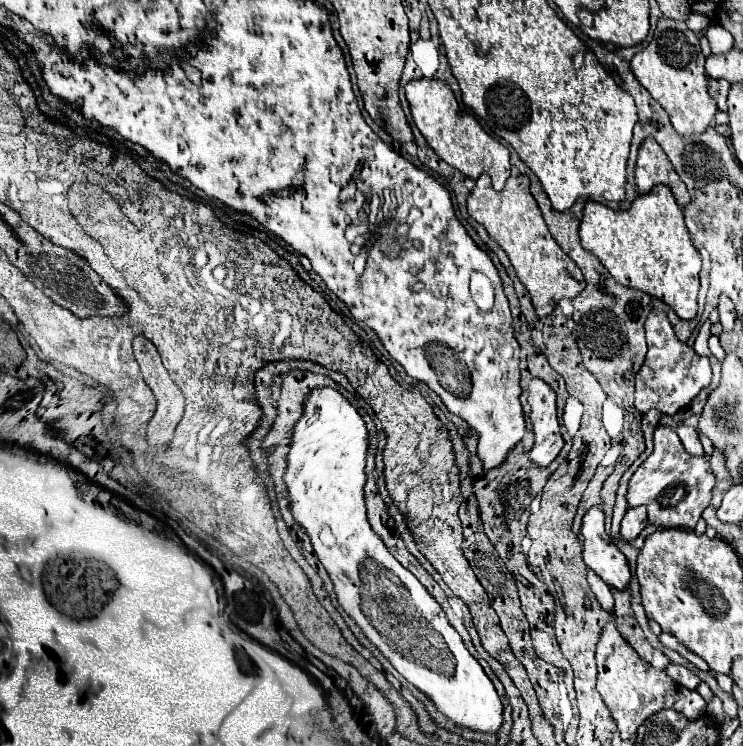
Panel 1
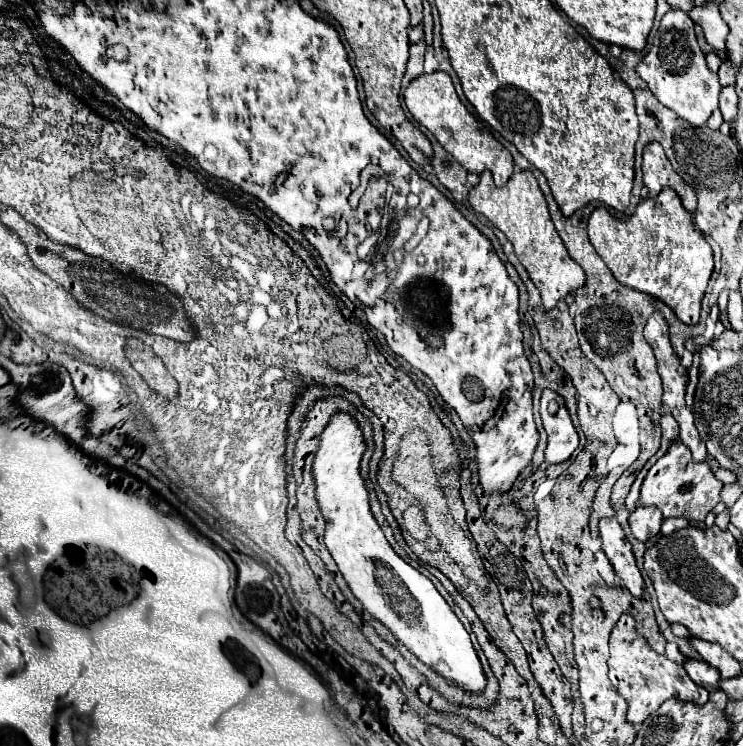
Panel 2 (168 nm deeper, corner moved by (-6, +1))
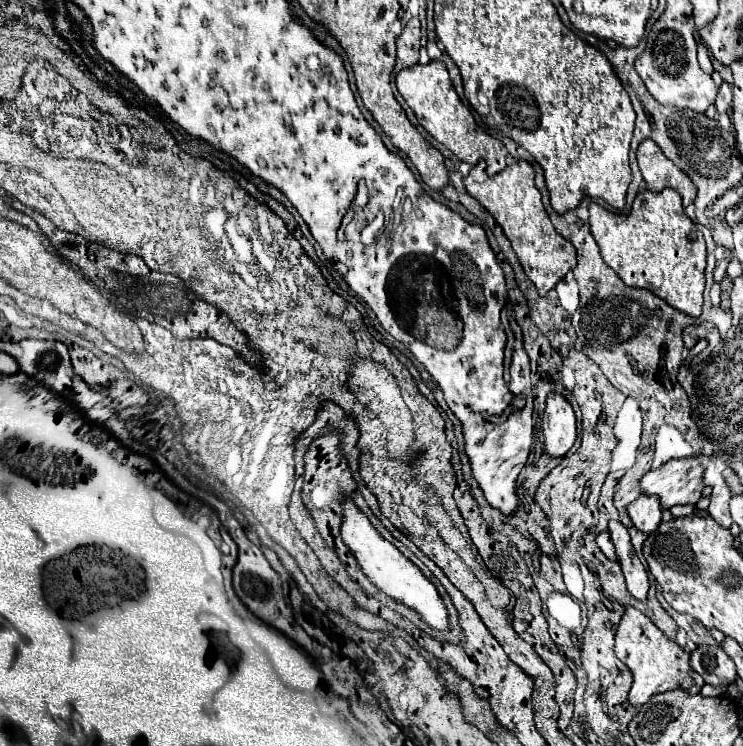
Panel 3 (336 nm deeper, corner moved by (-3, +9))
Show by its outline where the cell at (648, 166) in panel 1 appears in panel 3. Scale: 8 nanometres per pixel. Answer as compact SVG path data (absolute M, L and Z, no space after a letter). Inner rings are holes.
M652 139L640 143L636 157L648 189L652 191L662 191L666 187L674 189L680 193L684 207L688 207L696 199L696 185L660 151L660 147Z

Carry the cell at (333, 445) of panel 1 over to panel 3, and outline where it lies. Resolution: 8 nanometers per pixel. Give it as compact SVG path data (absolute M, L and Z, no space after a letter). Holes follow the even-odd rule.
M344 501L344 519L342 519L342 539L344 543L350 547L350 551L354 553L354 557L358 559L360 567L364 569L364 573L384 591L388 593L392 599L402 601L404 605L412 607L414 611L418 611L418 615L432 625L434 629L448 629L446 625L446 607L438 595L438 591L434 589L434 585L420 573L420 569L410 563L392 543L388 543L386 539L380 537L380 533L368 523L366 515L352 503L352 501Z

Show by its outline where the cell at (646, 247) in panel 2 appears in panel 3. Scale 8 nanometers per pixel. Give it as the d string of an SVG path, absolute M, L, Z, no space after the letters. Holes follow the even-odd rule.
M648 189L640 191L628 215L616 215L598 203L592 203L590 231L598 243L604 263L612 267L626 285L648 289L674 309L700 317L704 303L706 243L702 235L692 235L696 225L690 217L686 217L682 199L674 189L664 189L660 193Z

